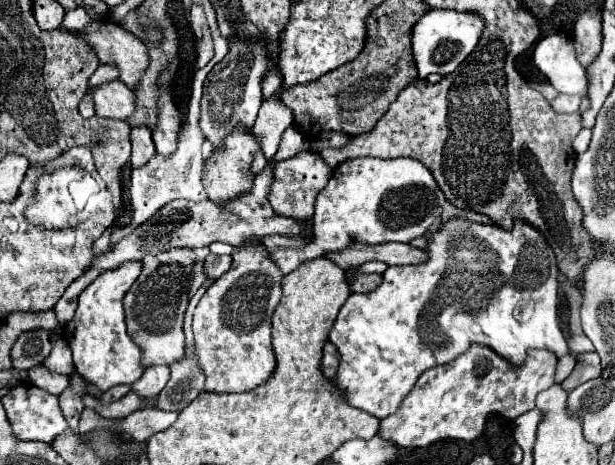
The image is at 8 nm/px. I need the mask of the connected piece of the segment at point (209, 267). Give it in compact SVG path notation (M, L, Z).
M208 255L204 269L206 269L208 279L218 279L218 277L222 277L222 275L230 269L230 265L232 265L232 257L230 257L230 255L228 255L228 257Z

